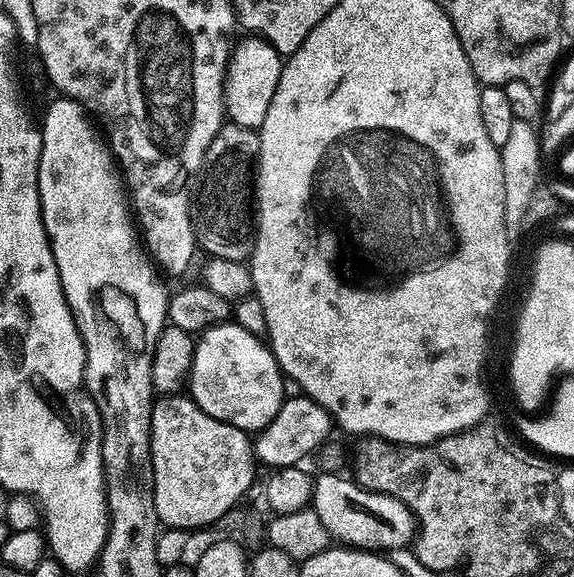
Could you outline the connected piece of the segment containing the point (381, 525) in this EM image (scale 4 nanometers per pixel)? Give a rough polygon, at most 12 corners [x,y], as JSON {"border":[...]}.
{"border":[[316,476],[311,507],[329,537],[406,548],[416,518],[355,479]]}

